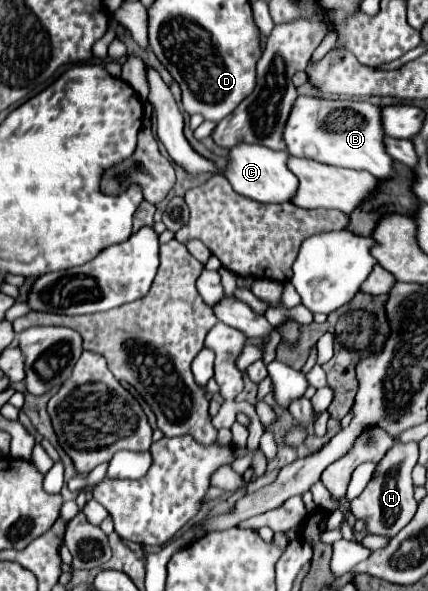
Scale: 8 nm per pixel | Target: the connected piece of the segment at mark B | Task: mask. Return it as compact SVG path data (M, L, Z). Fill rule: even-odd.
M298 97L284 129L288 153L314 159L326 165L364 169L374 177L388 181L394 171L394 157L386 151L386 133L382 125L382 107L368 101L328 101L316 97Z

